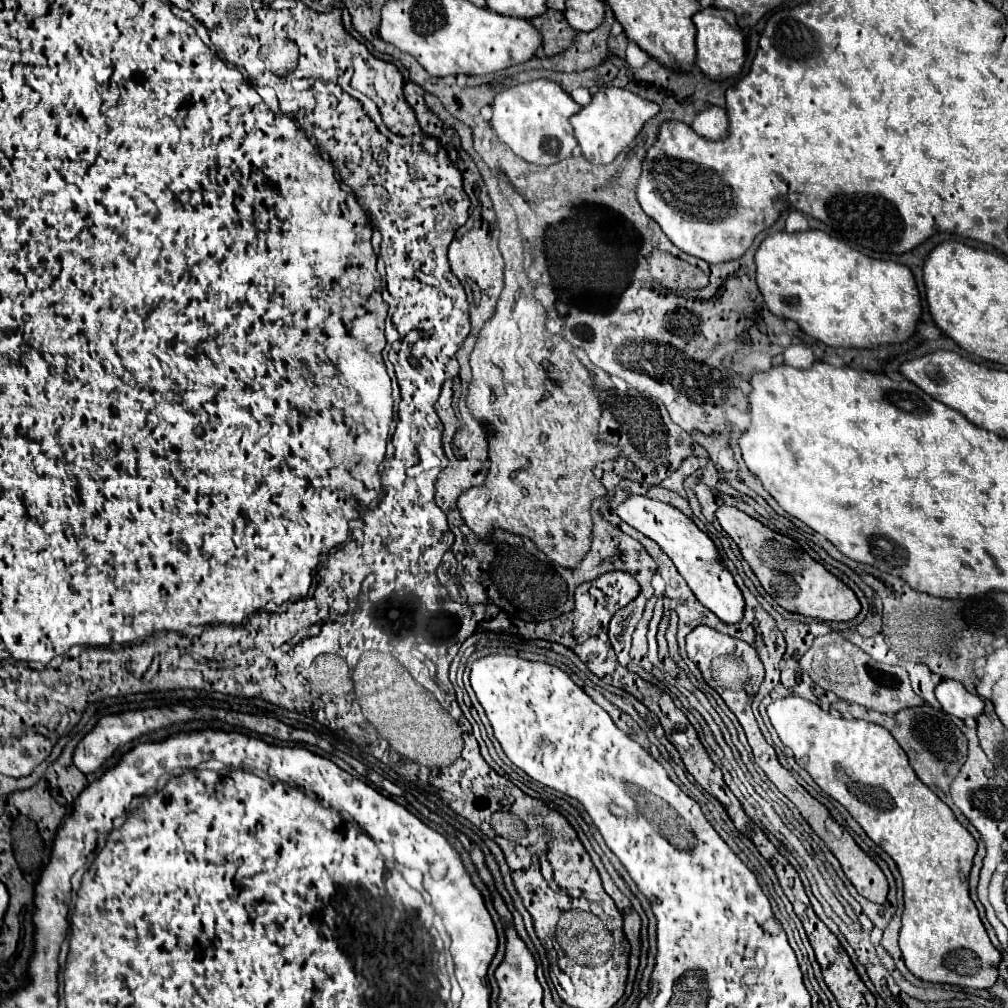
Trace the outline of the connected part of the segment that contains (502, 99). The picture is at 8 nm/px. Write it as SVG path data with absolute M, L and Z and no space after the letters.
M533 80L505 88L495 94L491 108L491 128L495 136L525 162L551 166L569 158L577 146L569 118L579 112L581 106L553 80Z

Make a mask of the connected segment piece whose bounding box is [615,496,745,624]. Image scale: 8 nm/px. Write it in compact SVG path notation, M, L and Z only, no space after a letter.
M629 496L625 502L617 506L617 516L627 522L631 528L639 530L647 538L659 544L659 548L671 558L679 574L685 578L697 600L707 606L719 620L725 624L735 624L743 618L743 594L737 588L731 574L713 574L711 562L717 562L717 548L709 540L707 534L703 534L691 518L687 518L681 510L673 508L671 504L647 498L647 496Z

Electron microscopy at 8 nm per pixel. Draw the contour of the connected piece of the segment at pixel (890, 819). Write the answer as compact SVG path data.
M787 696L771 702L767 706L767 714L781 742L793 750L797 764L811 774L811 778L825 794L843 804L855 818L855 822L865 830L865 834L895 860L903 876L905 892L899 948L909 972L925 982L953 984L963 988L991 988L997 978L997 964L1001 960L1001 954L991 944L979 920L977 908L969 898L969 870L973 866L977 842L957 822L951 808L917 778L917 774L909 766L907 754L901 750L895 738L879 724L831 716L817 704L797 696Z

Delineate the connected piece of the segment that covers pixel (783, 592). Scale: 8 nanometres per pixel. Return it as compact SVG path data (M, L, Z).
M721 506L715 512L723 532L739 546L743 558L751 566L753 574L759 578L761 586L771 594L771 598L787 612L795 612L807 618L819 618L823 622L845 622L853 620L861 612L861 604L855 592L845 586L839 578L815 562L797 542L773 532L759 520L747 516L745 512Z

